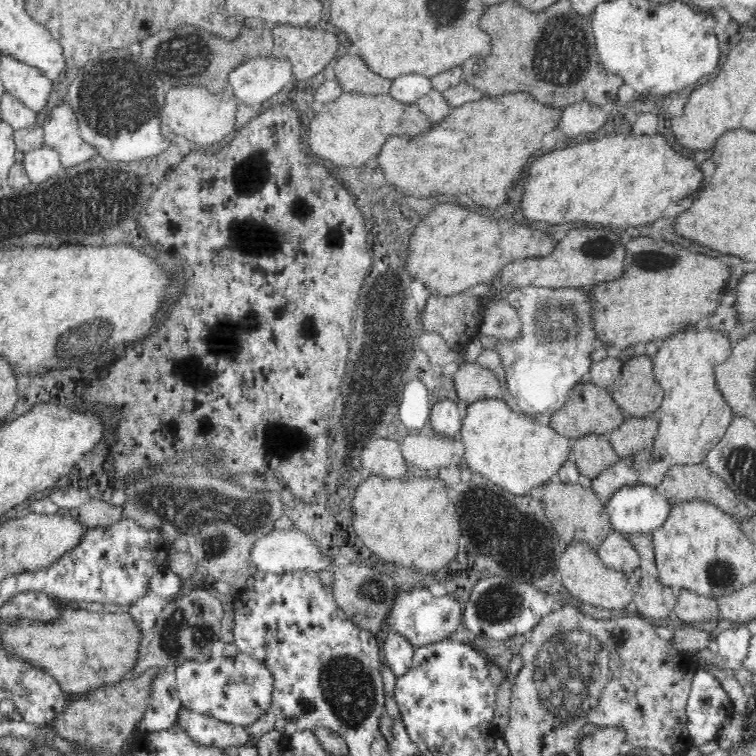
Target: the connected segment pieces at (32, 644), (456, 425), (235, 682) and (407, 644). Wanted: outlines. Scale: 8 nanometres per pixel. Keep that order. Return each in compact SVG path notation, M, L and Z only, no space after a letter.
M109 607L103 612L83 608L66 609L60 622L50 624L50 627L36 627L34 624L23 623L20 627L10 628L4 632L1 640L4 640L14 652L46 668L62 685L62 689L72 697L87 696L93 691L122 683L132 675L134 668L139 666L140 658L148 643L148 637L142 633L142 626L134 620L134 616L128 613L126 608L120 607Z
M442 395L431 408L429 420L432 428L442 435L453 436L461 429L464 404L459 399Z
M246 653L207 659L190 659L173 668L175 687L186 707L220 720L250 724L261 715L271 702L272 672L259 660Z
M396 629L388 631L384 642L383 651L388 665L396 676L400 676L410 666L416 647L404 633Z

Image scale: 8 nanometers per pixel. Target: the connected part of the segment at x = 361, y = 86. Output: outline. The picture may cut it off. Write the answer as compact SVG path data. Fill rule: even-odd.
M345 53L335 64L336 77L346 90L364 93L389 92L394 79L385 78L368 66L364 57L357 54Z

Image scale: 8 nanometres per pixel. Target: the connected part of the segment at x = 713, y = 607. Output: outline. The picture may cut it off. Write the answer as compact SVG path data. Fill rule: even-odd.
M687 588L677 589L673 610L678 617L678 625L696 624L704 620L717 620L720 607L715 597L702 595Z

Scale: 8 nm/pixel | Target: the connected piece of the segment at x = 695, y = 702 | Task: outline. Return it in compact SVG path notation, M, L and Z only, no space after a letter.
M700 668L695 672L687 704L687 727L694 746L716 741L733 709L730 694L712 674L712 670Z

